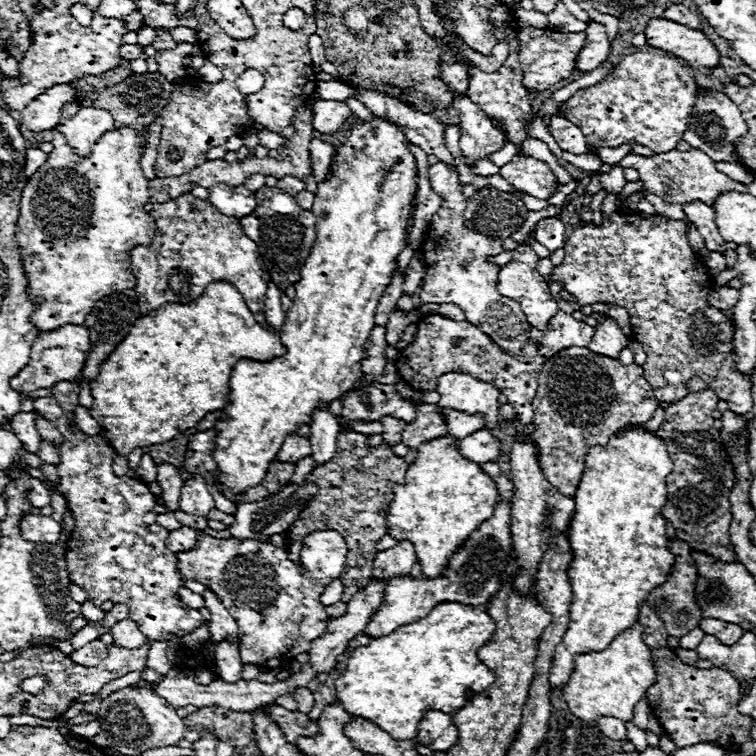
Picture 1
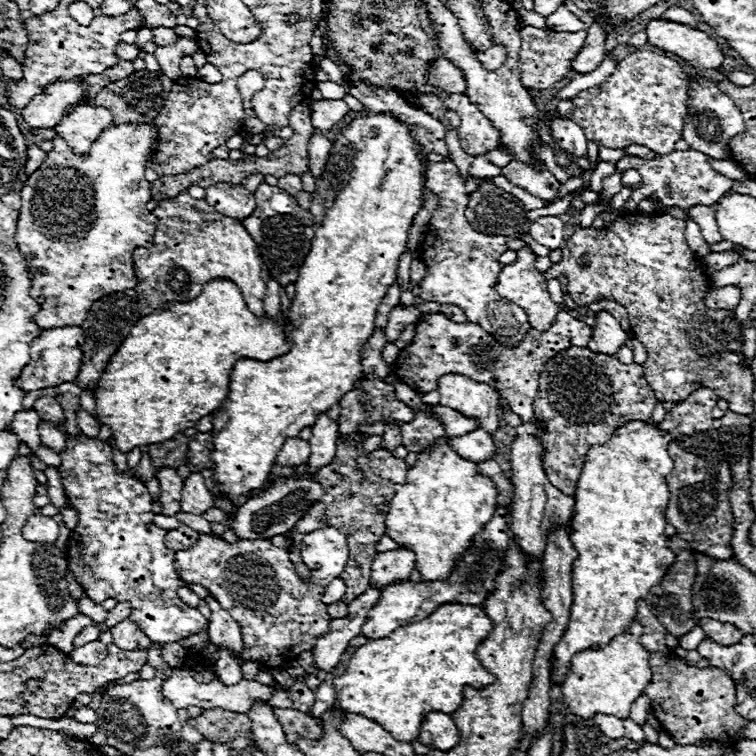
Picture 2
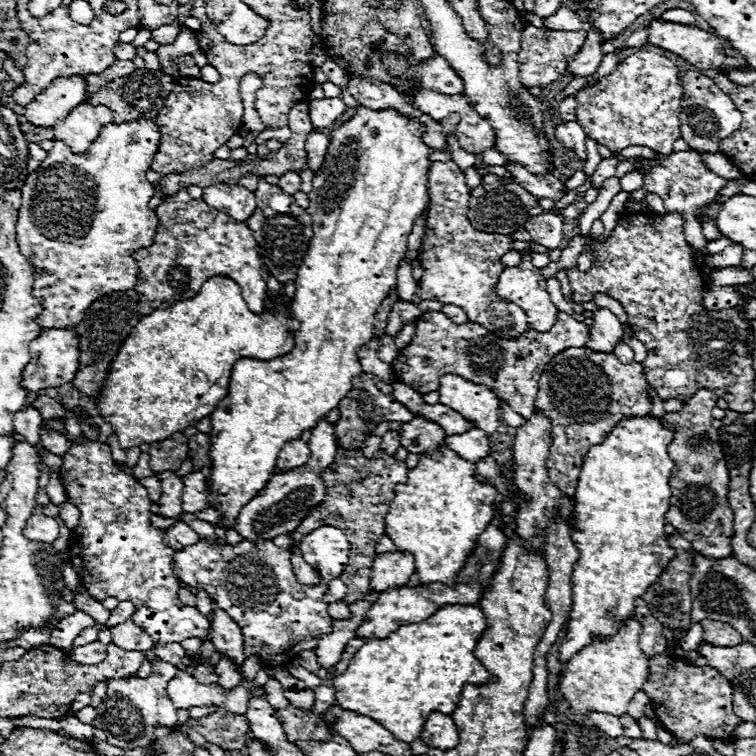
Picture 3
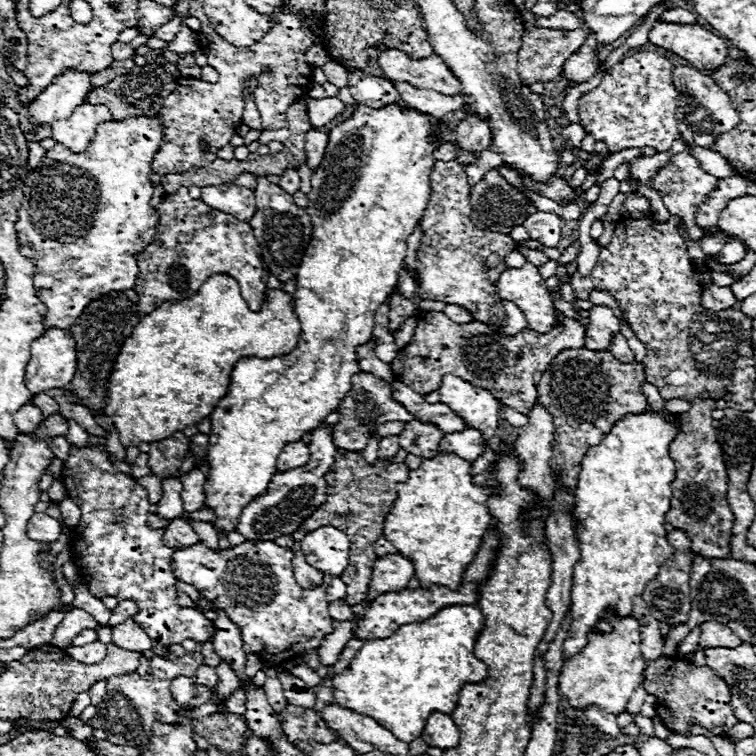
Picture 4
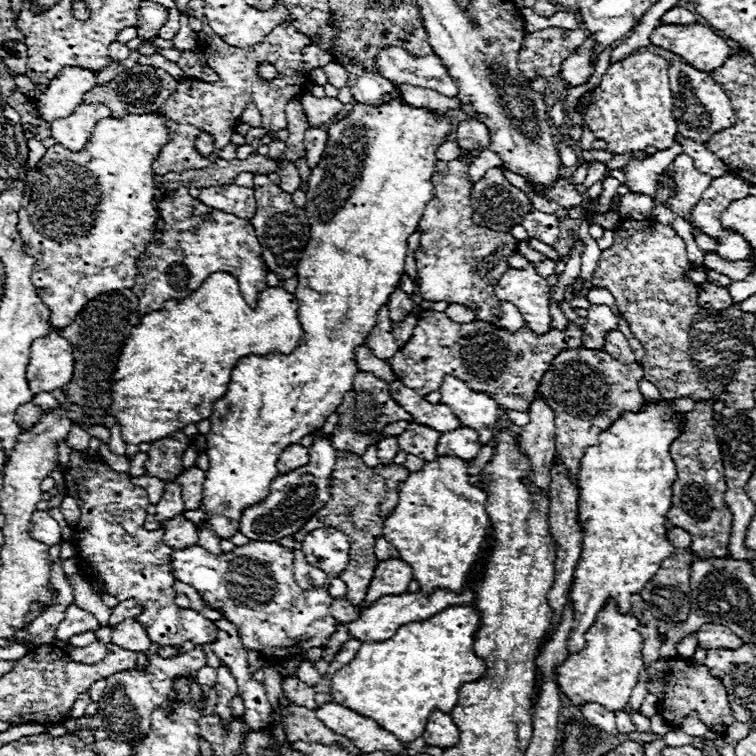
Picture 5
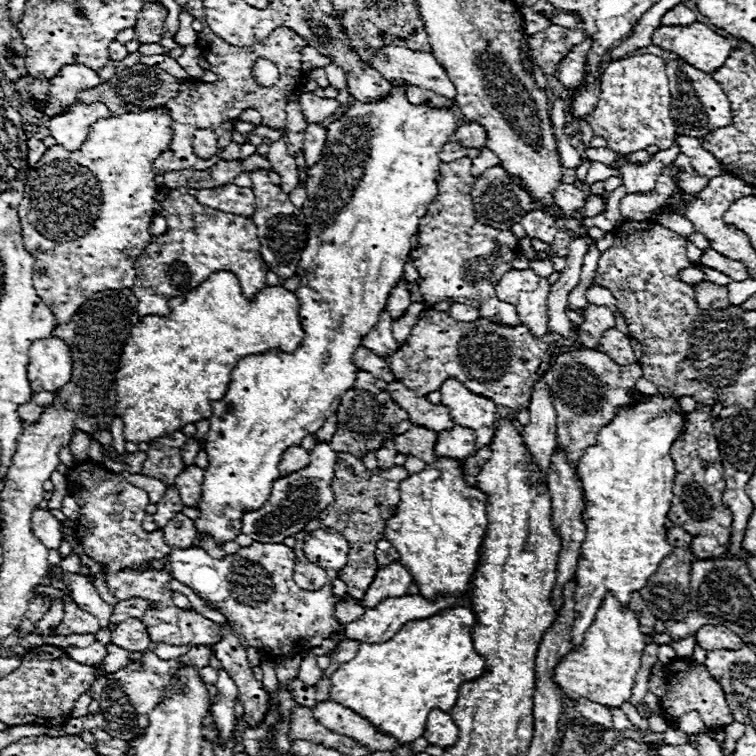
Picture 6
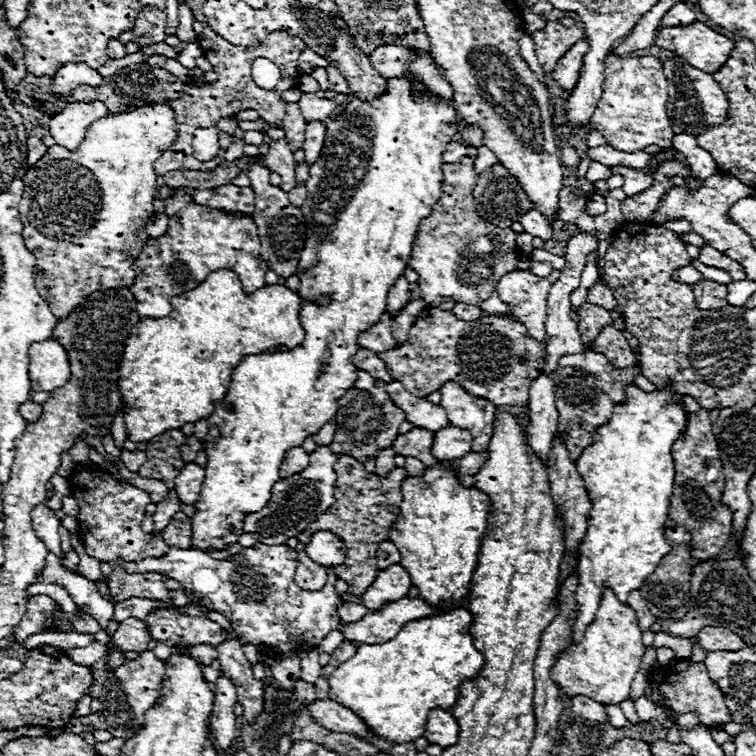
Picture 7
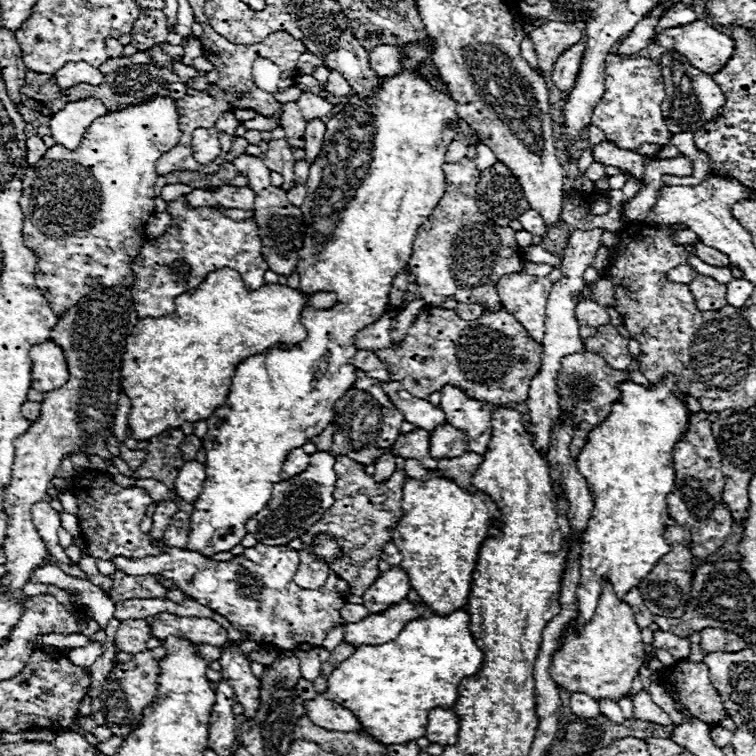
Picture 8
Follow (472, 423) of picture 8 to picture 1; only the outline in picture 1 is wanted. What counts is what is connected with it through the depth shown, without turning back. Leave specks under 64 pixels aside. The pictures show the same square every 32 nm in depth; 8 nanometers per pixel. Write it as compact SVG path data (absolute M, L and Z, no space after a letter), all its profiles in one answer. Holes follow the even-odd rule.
M446 372L438 378L436 392L442 396L438 406L456 408L468 414L480 412L490 420L488 430L496 426L500 410L500 390L496 386L484 380L476 380L474 376L468 376L464 372Z

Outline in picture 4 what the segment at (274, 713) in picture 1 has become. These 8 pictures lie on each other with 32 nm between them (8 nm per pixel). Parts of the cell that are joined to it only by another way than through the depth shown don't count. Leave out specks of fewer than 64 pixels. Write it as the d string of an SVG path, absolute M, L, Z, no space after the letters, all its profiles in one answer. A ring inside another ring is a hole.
M288 704L284 710L278 712L278 718L282 722L288 742L316 740L328 744L336 738L336 734L324 724L324 720L314 710Z

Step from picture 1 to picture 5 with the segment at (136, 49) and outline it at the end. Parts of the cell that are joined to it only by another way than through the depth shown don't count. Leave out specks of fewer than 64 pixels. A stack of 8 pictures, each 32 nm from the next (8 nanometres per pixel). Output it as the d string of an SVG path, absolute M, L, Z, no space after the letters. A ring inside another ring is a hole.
M112 42L112 46L110 46L110 56L112 56L112 60L124 60L124 58L128 58L130 54L132 54L132 50L130 50L126 44Z

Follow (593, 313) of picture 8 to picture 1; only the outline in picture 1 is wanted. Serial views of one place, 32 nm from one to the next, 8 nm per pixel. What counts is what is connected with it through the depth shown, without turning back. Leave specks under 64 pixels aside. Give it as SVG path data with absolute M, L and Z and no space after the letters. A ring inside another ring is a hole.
M602 318L596 326L594 338L588 344L588 348L592 352L600 352L604 356L612 356L614 360L618 360L620 350L628 344L628 338L620 332L620 328L616 326L616 322L612 322L610 318Z

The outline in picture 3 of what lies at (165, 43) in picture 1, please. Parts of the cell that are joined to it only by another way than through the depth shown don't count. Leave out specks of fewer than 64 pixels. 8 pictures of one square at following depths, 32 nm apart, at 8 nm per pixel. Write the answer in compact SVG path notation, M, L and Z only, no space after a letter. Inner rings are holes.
M174 22L172 26L160 26L160 28L152 30L152 36L160 44L172 44L176 40L176 32L178 32L178 24Z

